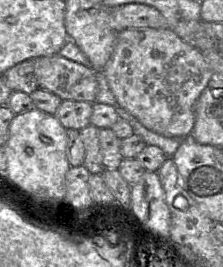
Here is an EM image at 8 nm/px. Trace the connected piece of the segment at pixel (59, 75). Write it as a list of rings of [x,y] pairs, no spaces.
[[[54,54],[36,58],[34,73],[40,89],[62,100],[96,102],[98,82],[91,66]]]

